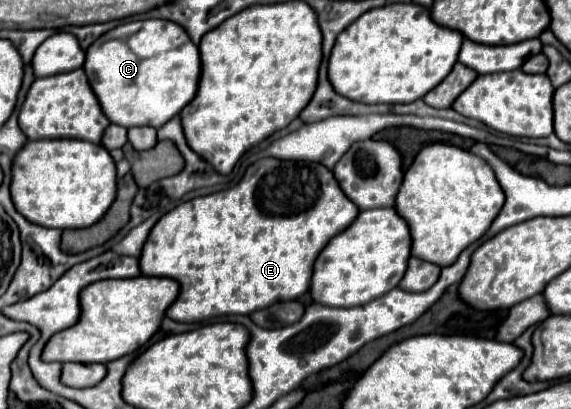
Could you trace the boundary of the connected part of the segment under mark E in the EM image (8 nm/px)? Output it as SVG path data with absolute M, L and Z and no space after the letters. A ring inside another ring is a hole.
M263 158L263 160L253 162L247 168L247 172L243 174L241 182L235 184L233 188L221 190L221 192L215 192L209 196L199 196L191 202L183 202L177 208L173 208L171 212L167 212L165 216L161 216L161 220L153 226L149 240L145 240L145 248L143 248L141 258L139 258L139 268L141 268L143 276L165 276L165 278L173 278L179 282L179 296L167 308L167 316L175 322L203 322L209 318L219 318L219 316L229 316L229 314L251 314L255 310L269 308L275 302L295 300L295 298L303 296L309 290L309 276L313 274L313 260L317 258L321 248L325 248L325 244L331 240L331 236L337 236L337 232L347 228L355 220L357 214L359 214L357 206L341 192L333 172L327 170L323 164Z

